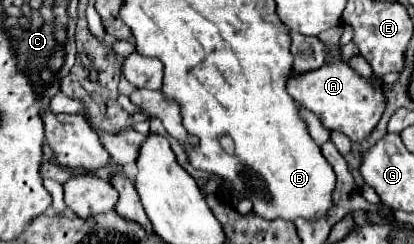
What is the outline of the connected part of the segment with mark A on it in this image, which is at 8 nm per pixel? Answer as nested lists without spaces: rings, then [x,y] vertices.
[[[344,61],[324,63],[320,69],[308,73],[292,73],[288,77],[286,87],[288,93],[294,97],[294,101],[300,107],[312,111],[328,131],[340,131],[350,141],[364,141],[380,121],[386,105],[386,97],[382,89],[362,79]]]

